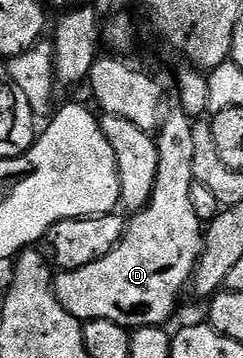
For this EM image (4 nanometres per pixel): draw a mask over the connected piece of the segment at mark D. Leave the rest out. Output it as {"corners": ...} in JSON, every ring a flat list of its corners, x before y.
{"corners":[[175,110,165,113,162,127,156,133,160,166,150,201,143,206,142,211,129,217,126,233,109,254,96,262,88,262,88,266,80,266,67,272,59,271,53,277,54,292,58,296,60,306,64,306,68,314,83,322,107,320,133,330,165,325,165,320,177,310,182,291,185,288,187,291,188,285,194,279,194,267,202,253,204,239,204,221,196,216,196,210,192,208,192,186,195,184,192,170,193,129,191,117,185,112]]}

